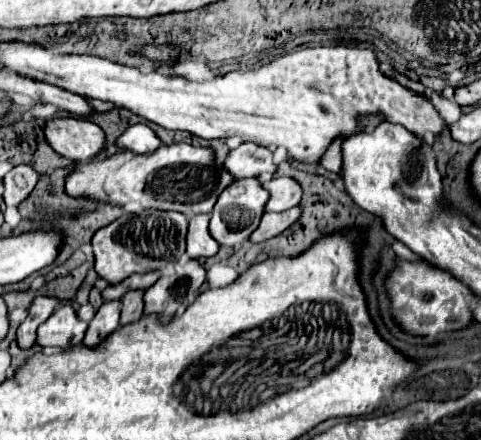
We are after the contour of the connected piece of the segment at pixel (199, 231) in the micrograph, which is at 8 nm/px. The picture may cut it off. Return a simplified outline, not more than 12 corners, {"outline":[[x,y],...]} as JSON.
{"outline":[[210,215],[190,219],[186,251],[192,259],[214,257],[220,245],[208,231]]}

